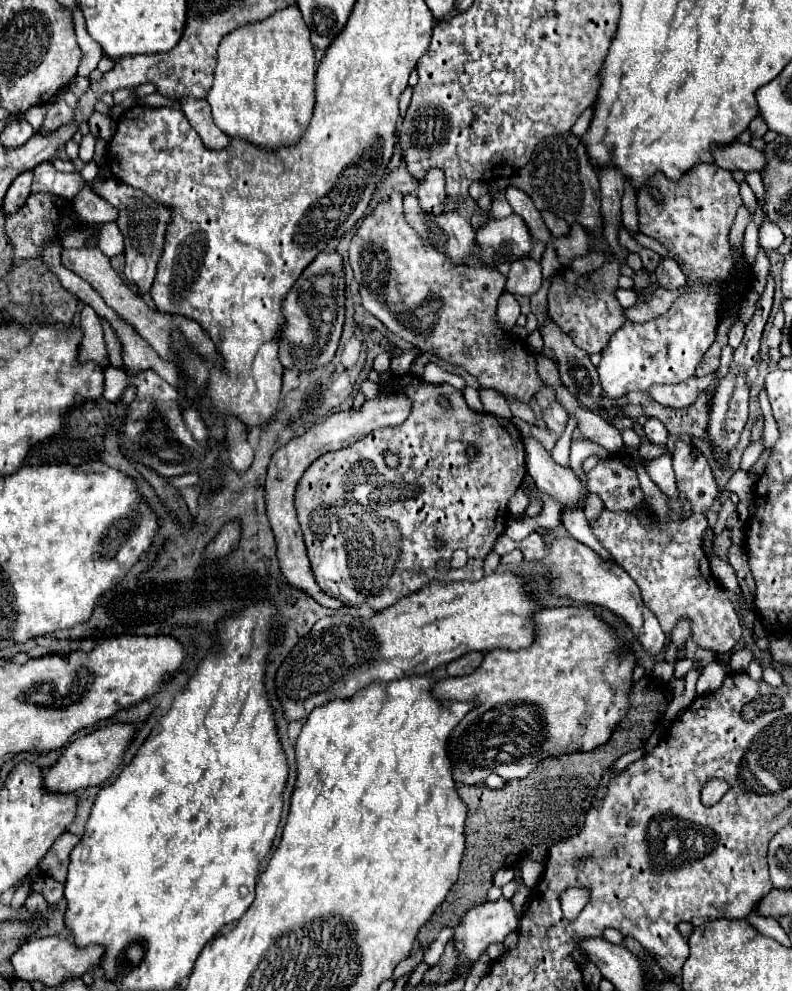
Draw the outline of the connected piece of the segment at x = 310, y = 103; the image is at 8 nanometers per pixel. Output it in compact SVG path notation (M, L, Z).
M288 6L284 10L278 10L264 22L236 28L224 38L224 42L220 42L214 82L206 94L206 102L212 108L216 126L224 130L228 138L240 138L268 152L276 152L280 146L294 146L306 132L316 102L314 78L316 58L308 28L300 18L300 10L296 6Z

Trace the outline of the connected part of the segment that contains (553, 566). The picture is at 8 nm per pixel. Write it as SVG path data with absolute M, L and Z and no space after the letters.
M538 532L528 534L526 540L522 540L520 544L502 535L496 541L493 550L502 557L504 554L518 549L517 544L526 560L540 560L554 572L554 576L558 576L558 580L554 584L554 594L570 596L576 602L600 604L600 606L612 610L614 614L618 614L620 618L624 618L624 622L632 628L634 636L640 638L640 642L644 644L644 648L648 652L658 654L664 648L666 634L662 632L656 616L652 612L648 612L648 608L644 606L636 582L632 582L632 578L626 574L626 570L622 570L618 564L610 564L610 562L602 560L592 548L576 542L574 538L566 538L566 536L554 538L554 544L546 546L544 538Z

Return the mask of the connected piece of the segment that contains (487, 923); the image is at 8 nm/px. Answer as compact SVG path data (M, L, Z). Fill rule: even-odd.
M498 898L496 902L486 902L468 910L454 932L454 938L458 940L456 948L460 950L462 960L458 974L462 974L468 962L474 962L490 942L504 942L504 938L516 928L518 914L512 900Z

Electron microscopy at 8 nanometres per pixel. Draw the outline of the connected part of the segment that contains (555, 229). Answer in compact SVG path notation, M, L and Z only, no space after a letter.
M542 212L542 216L544 216L544 220L548 222L548 228L552 230L554 236L568 236L568 234L570 234L570 226L568 226L568 222L556 218L554 214L544 214L544 212Z

